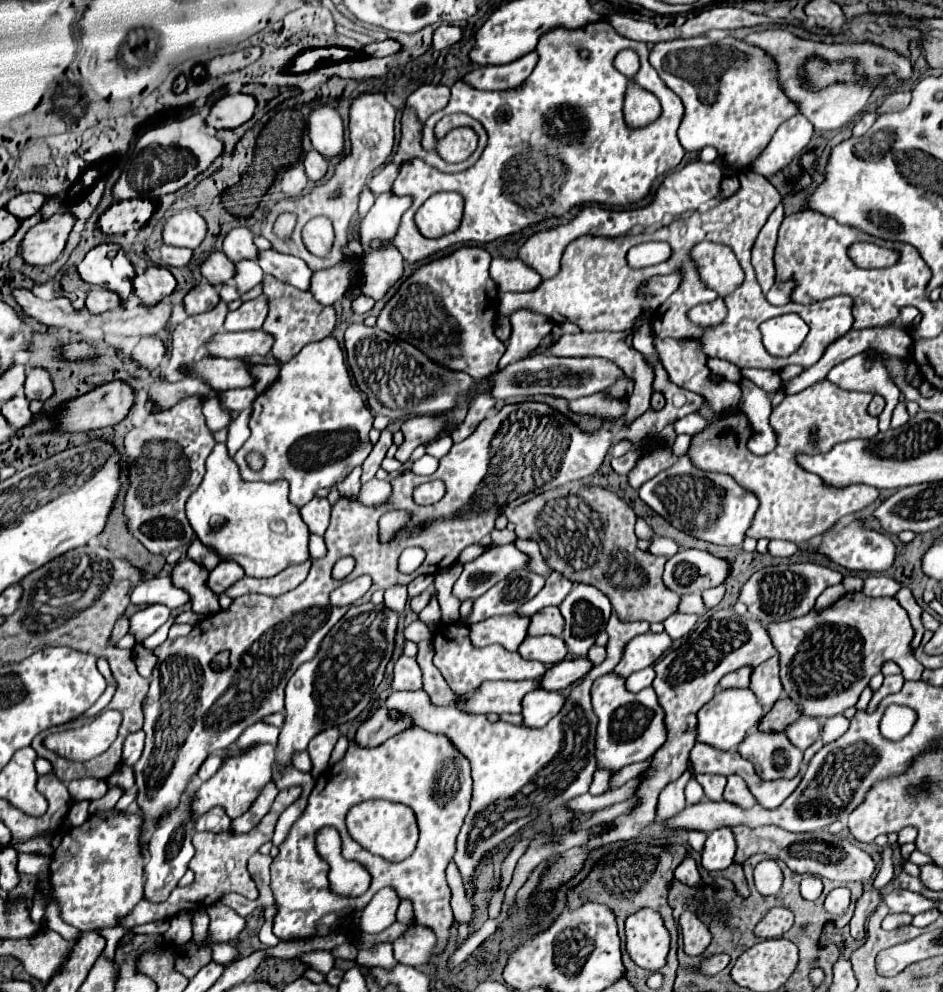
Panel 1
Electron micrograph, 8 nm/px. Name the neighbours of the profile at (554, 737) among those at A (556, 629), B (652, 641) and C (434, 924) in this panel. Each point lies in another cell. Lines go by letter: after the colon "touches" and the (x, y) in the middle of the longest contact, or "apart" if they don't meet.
A: apart
B: touches (625, 646)
C: touches (470, 774)

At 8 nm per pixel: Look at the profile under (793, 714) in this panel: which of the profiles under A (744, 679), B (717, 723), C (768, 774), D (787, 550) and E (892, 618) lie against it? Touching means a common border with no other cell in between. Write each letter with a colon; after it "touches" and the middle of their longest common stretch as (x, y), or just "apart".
A: apart
B: touches (760, 721)
C: touches (770, 732)
D: apart
E: touches (794, 702)

